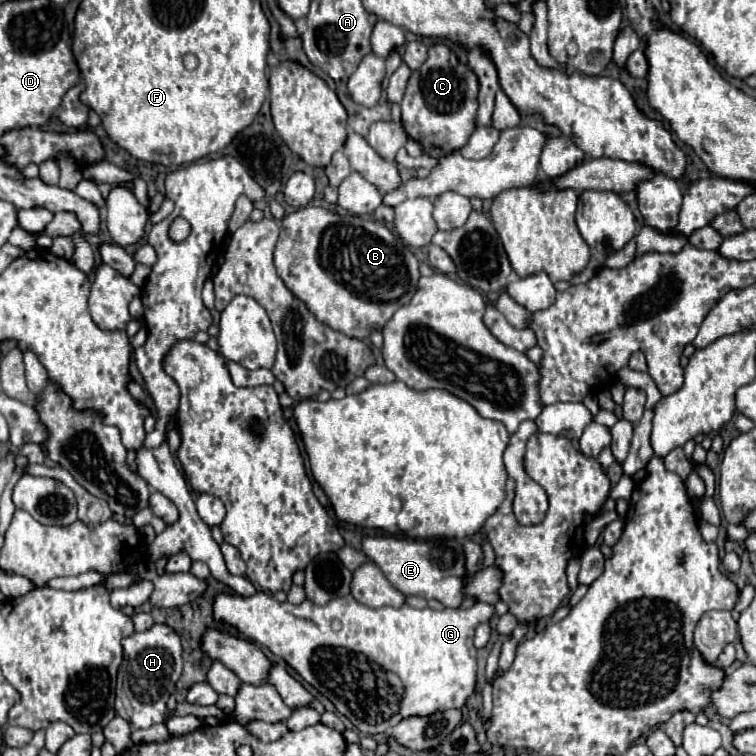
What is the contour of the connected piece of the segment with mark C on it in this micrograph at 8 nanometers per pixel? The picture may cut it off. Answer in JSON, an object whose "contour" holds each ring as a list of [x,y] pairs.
{"contour":[[[434,43],[428,49],[428,59],[416,71],[412,71],[402,107],[402,125],[408,137],[418,141],[430,157],[442,159],[448,153],[458,151],[476,129],[478,111],[478,77],[476,73],[458,61],[454,51],[446,43]]]}

